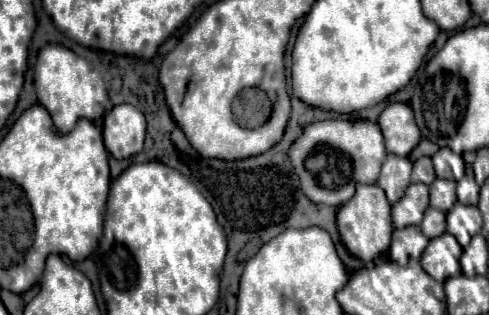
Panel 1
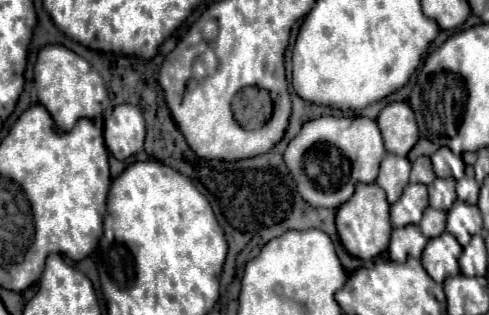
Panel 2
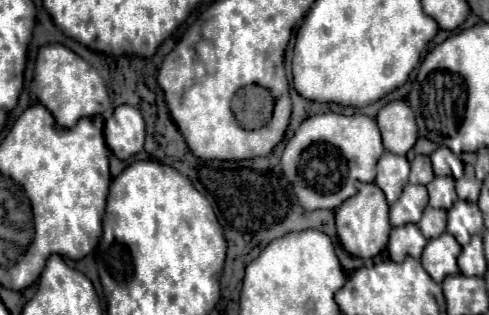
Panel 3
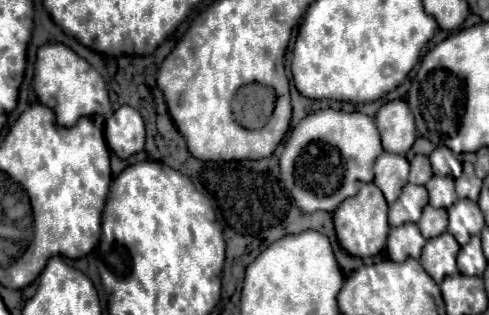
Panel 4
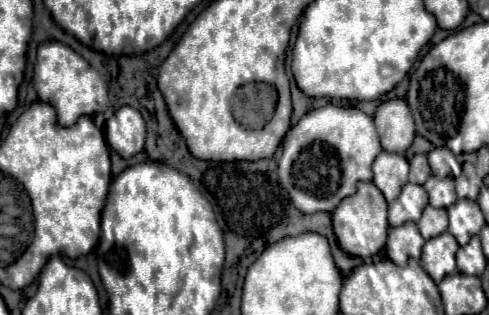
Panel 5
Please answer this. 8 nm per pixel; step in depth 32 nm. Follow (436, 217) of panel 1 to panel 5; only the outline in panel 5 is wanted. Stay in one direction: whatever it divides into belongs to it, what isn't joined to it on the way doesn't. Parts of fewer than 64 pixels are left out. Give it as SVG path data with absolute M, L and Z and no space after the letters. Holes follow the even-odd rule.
M426 206L422 212L422 218L418 220L418 228L420 228L420 234L424 236L424 240L430 240L430 238L442 234L448 228L446 210L436 210L432 206Z

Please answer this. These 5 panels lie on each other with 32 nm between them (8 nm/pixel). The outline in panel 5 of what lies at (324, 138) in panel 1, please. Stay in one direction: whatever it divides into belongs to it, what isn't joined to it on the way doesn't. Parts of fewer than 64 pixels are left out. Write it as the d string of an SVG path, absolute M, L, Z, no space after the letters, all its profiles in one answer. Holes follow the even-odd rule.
M326 104L310 110L282 142L278 182L302 214L332 212L342 198L356 192L360 180L372 180L372 162L382 152L374 122L354 106Z

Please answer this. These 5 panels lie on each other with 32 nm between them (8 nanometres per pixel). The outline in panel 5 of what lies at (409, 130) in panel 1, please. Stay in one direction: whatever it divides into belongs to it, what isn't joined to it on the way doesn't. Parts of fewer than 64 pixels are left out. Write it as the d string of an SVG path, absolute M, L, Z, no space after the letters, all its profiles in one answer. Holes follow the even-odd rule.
M402 98L382 102L374 114L374 124L382 148L388 152L406 152L416 136L410 108Z

